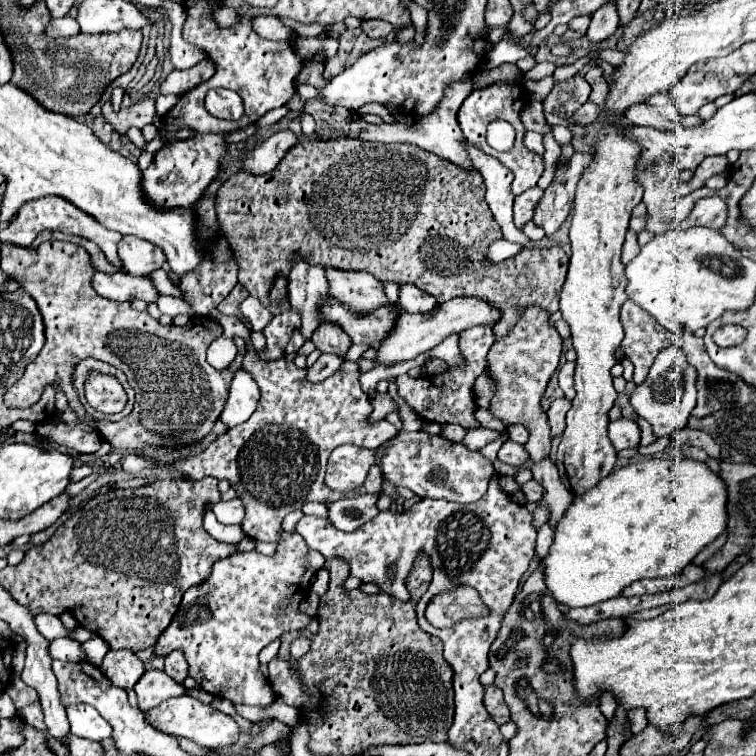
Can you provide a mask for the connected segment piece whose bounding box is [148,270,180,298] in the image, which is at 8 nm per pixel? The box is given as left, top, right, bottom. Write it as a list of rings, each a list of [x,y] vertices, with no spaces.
[[[160,270],[160,276],[150,274],[148,278],[154,282],[154,288],[158,290],[158,294],[170,294],[170,296],[178,296],[178,298],[180,298],[180,294],[178,294],[178,286],[168,278],[168,274],[166,274],[164,270]]]

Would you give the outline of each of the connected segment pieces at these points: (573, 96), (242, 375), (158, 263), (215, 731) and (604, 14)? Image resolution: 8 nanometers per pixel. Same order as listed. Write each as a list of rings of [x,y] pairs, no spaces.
[[[574,76],[570,80],[556,82],[552,92],[544,100],[544,114],[546,114],[548,124],[566,126],[576,140],[584,138],[586,128],[576,124],[572,116],[588,100],[588,96],[590,96],[590,84],[582,76]]]
[[[238,370],[238,374],[230,384],[230,396],[224,406],[224,412],[220,414],[220,420],[226,424],[226,428],[234,428],[246,422],[256,410],[258,398],[260,390],[256,382],[244,370]]]
[[[124,236],[120,240],[118,256],[122,258],[126,272],[132,276],[150,274],[152,270],[162,268],[162,264],[166,262],[164,250],[160,246],[154,246],[146,240],[130,238],[130,236]]]
[[[190,696],[170,698],[170,700],[150,708],[150,710],[146,710],[144,718],[152,728],[156,728],[168,736],[182,736],[182,738],[188,738],[200,746],[206,746],[206,748],[234,744],[238,740],[238,734],[240,734],[238,724],[230,716],[226,716],[218,710],[212,710],[208,704],[200,704],[198,700],[194,700]]]
[[[608,2],[592,14],[592,22],[588,26],[586,38],[590,42],[602,42],[608,36],[612,36],[616,28],[618,28],[618,14],[614,14],[614,2]]]

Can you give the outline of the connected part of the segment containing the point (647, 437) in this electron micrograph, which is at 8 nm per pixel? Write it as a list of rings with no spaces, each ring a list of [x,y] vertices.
[[[638,418],[636,422],[638,422],[640,430],[642,430],[642,442],[640,442],[640,446],[648,446],[648,444],[652,444],[652,442],[656,440],[656,436],[652,434],[652,428],[650,428],[650,424],[648,424],[646,420],[642,420],[642,418]]]

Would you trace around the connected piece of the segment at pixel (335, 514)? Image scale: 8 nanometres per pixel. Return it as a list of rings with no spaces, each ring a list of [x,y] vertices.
[[[370,494],[348,496],[328,504],[328,522],[342,532],[358,530],[358,526],[366,524],[376,514],[378,514],[376,496]]]

